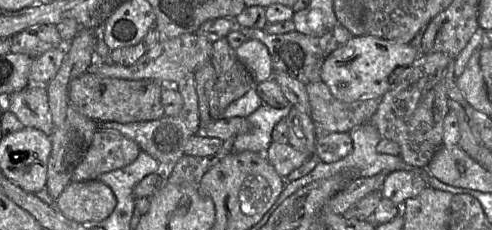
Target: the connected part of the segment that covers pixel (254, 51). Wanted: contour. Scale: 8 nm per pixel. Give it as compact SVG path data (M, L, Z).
M246 40L235 49L237 61L251 73L256 83L272 77L271 58L267 47L258 40Z

